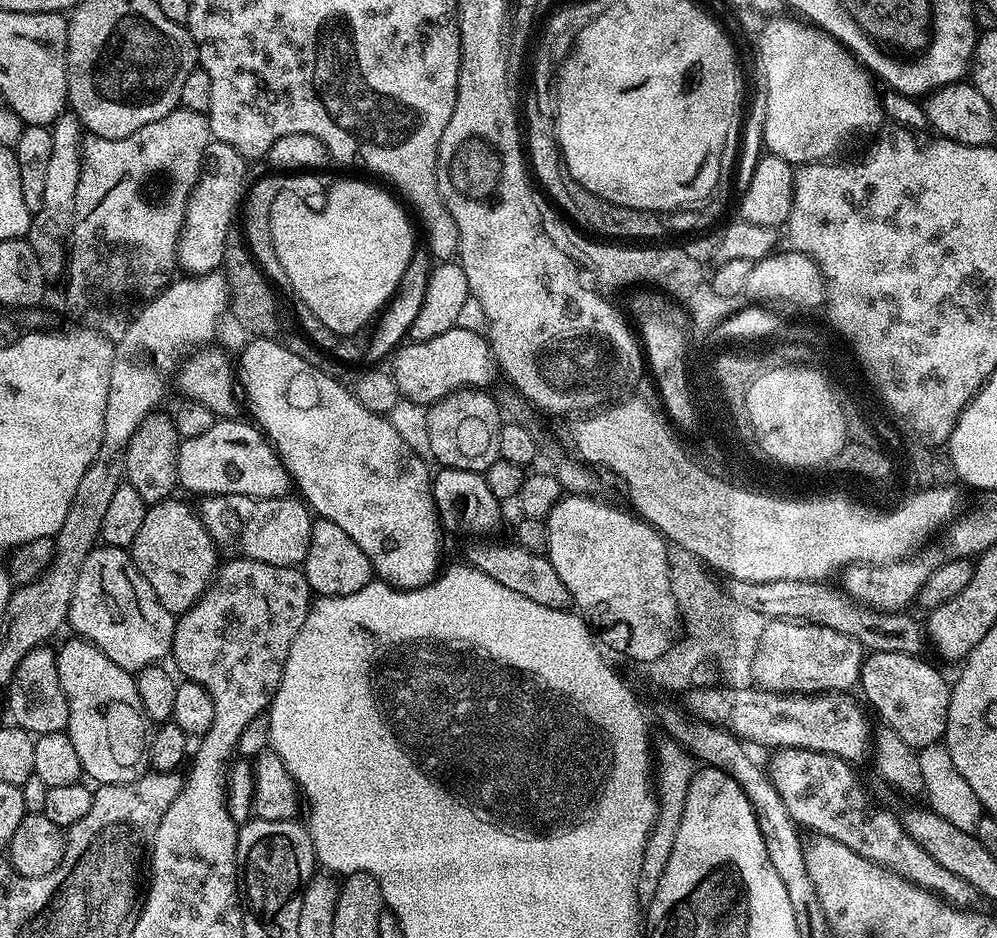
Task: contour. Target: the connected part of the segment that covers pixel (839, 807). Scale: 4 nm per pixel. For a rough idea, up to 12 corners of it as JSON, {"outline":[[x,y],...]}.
{"outline":[[781,748],[768,773],[801,829],[953,906],[978,894],[872,801],[849,761]]}

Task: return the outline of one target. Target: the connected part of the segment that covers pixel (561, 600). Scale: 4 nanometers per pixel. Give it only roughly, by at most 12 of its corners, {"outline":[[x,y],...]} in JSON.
{"outline":[[476,538],[467,563],[538,602],[572,604],[547,555]]}

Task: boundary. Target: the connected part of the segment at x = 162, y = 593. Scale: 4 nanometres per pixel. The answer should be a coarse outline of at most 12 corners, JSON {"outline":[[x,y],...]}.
{"outline":[[186,501],[149,507],[130,555],[158,602],[190,611],[218,545]]}

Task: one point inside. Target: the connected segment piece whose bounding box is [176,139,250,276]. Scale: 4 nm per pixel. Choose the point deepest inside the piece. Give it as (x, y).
(215, 203)

